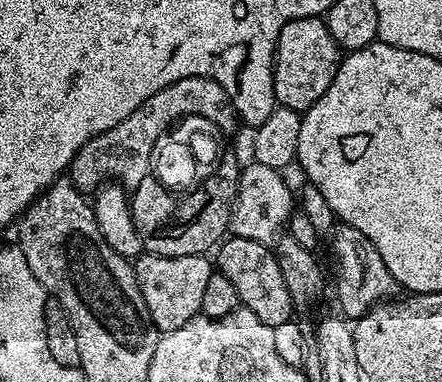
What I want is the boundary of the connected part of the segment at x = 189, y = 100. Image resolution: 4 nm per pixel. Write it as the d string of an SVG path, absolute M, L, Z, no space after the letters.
M188 77L179 79L179 83L171 83L163 87L163 91L155 91L151 99L139 106L127 119L115 123L111 131L103 131L92 137L75 155L67 170L69 181L81 191L96 191L106 183L116 183L126 190L139 187L150 176L149 160L152 148L174 123L187 116L202 116L209 120L222 134L229 133L235 125L233 104L229 101L227 91L219 87L209 77Z

